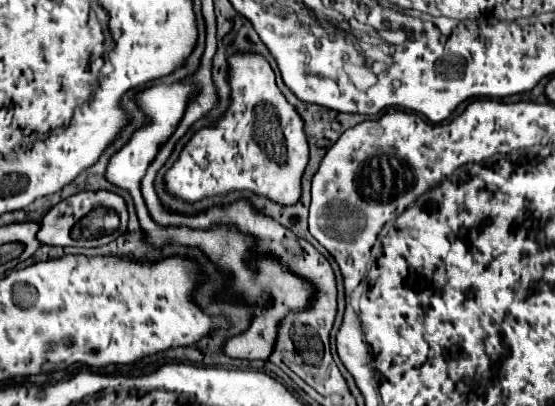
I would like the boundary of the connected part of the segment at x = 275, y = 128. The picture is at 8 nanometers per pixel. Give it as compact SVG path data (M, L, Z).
M235 54L229 58L229 66L229 84L233 96L231 108L219 124L199 130L189 140L179 160L165 176L167 190L189 202L211 194L225 194L229 190L251 190L257 194L265 194L279 204L295 204L301 194L301 176L309 158L309 144L303 132L303 120L279 92L275 84L275 74L265 58L261 58L259 54Z

